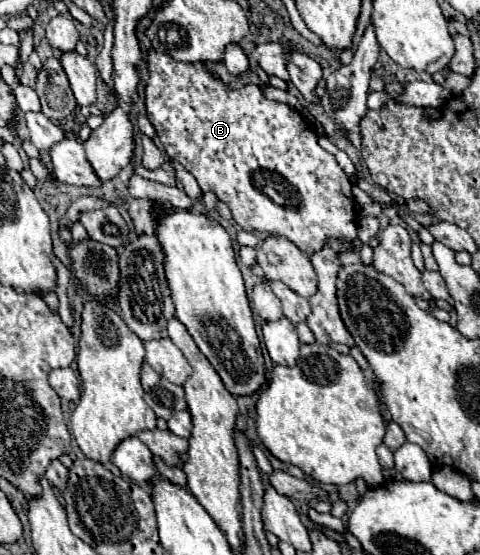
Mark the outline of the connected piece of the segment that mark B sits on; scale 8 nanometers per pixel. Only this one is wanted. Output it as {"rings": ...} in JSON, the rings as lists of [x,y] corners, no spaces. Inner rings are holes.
{"rings":[[[150,49],[146,63],[146,115],[154,125],[164,151],[196,177],[204,193],[210,191],[220,201],[228,203],[234,221],[244,231],[264,231],[286,237],[308,255],[318,251],[328,237],[346,241],[356,239],[358,211],[356,203],[352,203],[352,183],[334,155],[318,145],[318,135],[308,123],[304,123],[296,109],[266,99],[264,91],[252,83],[240,89],[230,89],[200,61],[182,63],[166,53]]]}

